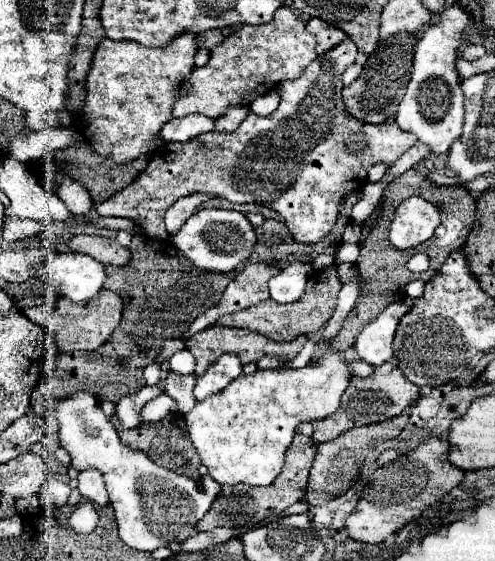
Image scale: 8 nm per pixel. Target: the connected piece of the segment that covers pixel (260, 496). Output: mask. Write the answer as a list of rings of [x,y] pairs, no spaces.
[[[296,435],[290,449],[286,451],[286,463],[282,473],[274,479],[268,487],[248,487],[248,485],[222,485],[220,495],[212,503],[210,511],[202,517],[198,523],[198,531],[212,531],[214,527],[256,527],[260,521],[264,521],[270,515],[280,515],[296,501],[302,501],[306,495],[306,483],[308,483],[308,471],[312,467],[314,459],[314,441],[304,435]]]

